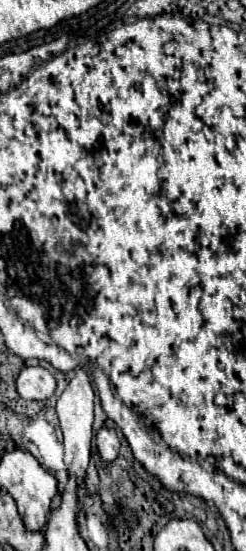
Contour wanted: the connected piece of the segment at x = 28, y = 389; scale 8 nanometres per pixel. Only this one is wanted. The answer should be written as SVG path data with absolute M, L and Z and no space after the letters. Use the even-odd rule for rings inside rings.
M43 365L25 367L17 377L17 391L23 399L43 401L55 393L55 377Z

